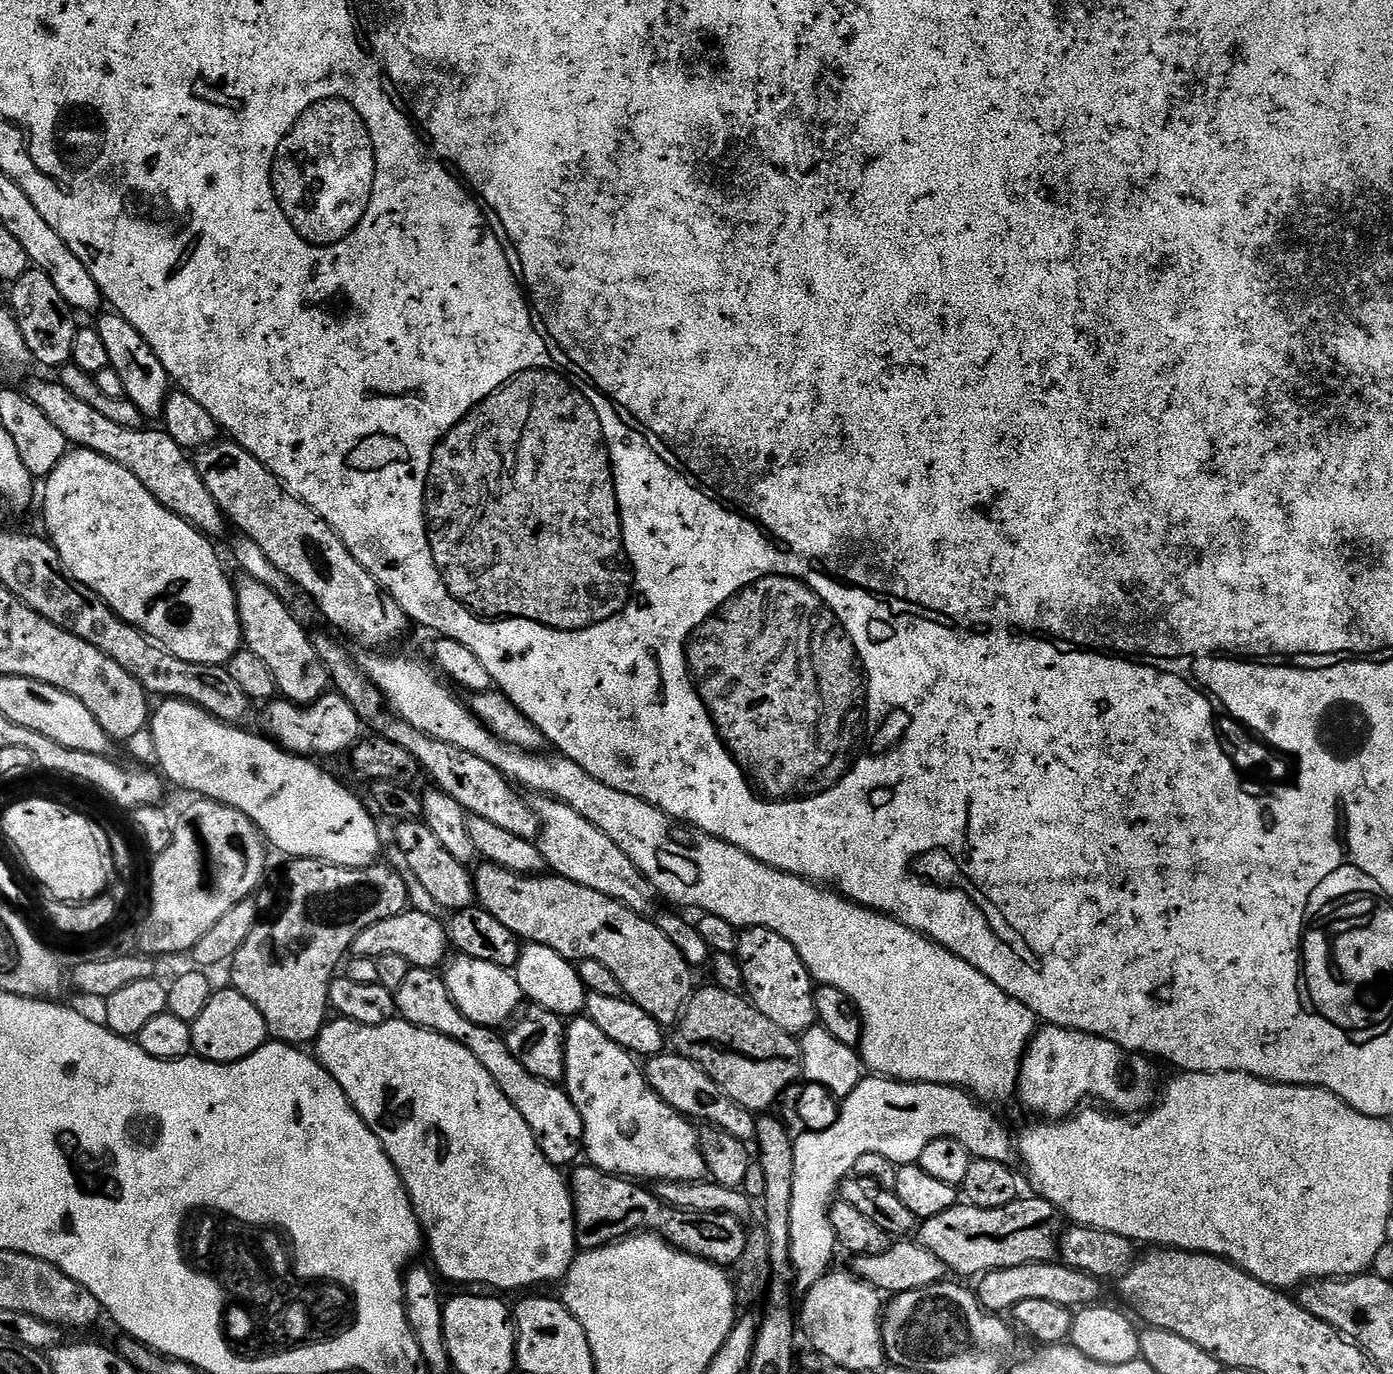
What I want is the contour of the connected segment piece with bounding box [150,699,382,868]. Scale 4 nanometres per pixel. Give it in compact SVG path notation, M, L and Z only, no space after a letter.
M165 699L157 704L160 705L157 708L155 705L150 716L150 731L159 771L169 781L172 779L178 787L185 788L188 792L196 792L192 794L197 797L228 804L246 814L261 837L271 847L273 844L278 851L285 852L288 858L322 860L326 864L337 864L339 868L369 868L377 863L382 852L382 839L380 840L380 832L372 821L373 813L369 805L364 805L326 769L319 768L315 759L286 752L279 744L263 735L243 732L243 727L223 724L188 700Z

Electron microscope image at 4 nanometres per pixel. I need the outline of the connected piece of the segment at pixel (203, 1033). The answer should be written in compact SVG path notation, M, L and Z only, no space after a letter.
M231 986L213 991L206 1010L191 1021L192 1050L199 1059L209 1060L215 1064L233 1064L258 1050L269 1039L268 1027L254 1007L254 1002L242 998L238 990Z

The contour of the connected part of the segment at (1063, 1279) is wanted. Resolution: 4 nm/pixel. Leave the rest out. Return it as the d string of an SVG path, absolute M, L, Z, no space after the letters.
M1045 1262L1043 1264L1027 1264L1026 1266L1010 1266L996 1268L979 1277L978 1299L987 1312L993 1314L1011 1313L1018 1302L1030 1302L1039 1298L1046 1302L1058 1302L1058 1306L1075 1309L1077 1306L1092 1306L1100 1296L1101 1281L1096 1277L1067 1268L1062 1262Z

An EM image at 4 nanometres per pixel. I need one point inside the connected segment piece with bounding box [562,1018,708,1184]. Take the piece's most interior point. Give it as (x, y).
(628, 1131)

